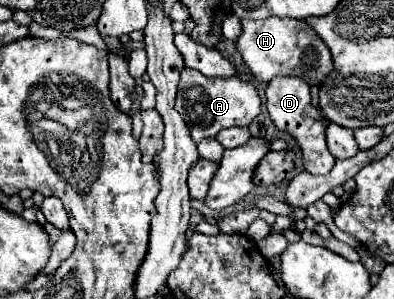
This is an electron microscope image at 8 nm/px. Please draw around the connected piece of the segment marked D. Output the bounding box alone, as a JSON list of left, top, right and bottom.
[266,76,336,174]

